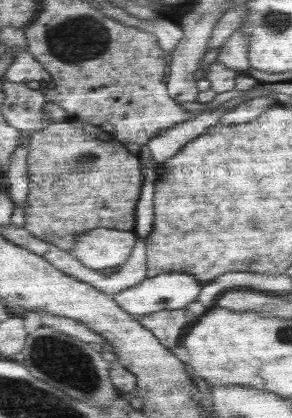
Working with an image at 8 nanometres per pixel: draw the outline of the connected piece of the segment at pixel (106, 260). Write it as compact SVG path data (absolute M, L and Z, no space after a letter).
M95 228L75 236L70 254L85 267L98 270L122 266L135 248L137 237L133 230Z

